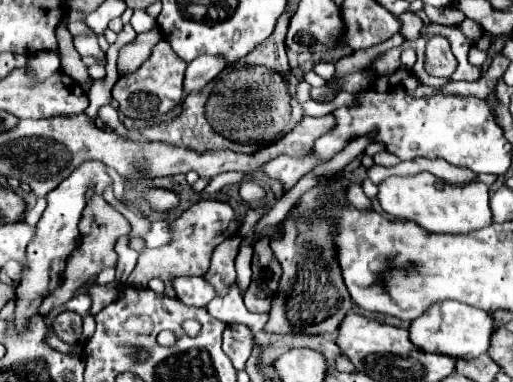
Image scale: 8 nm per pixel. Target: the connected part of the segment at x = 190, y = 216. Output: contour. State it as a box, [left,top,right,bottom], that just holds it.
[127,200,239,297]

